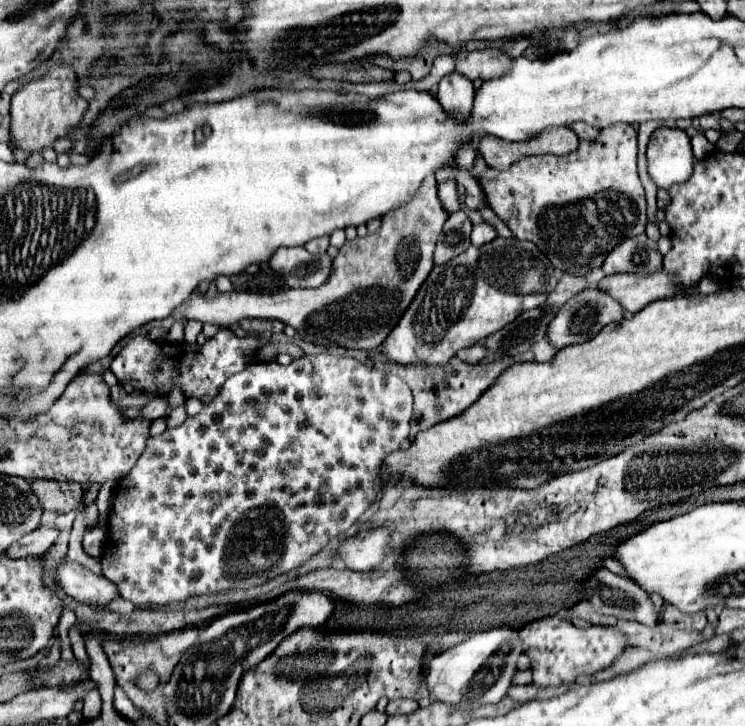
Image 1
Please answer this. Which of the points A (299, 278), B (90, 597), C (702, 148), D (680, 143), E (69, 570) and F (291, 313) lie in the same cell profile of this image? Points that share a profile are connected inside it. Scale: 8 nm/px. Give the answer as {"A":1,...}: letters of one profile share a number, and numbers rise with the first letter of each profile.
{"A":1,"B":2,"C":3,"D":4,"E":2,"F":5}

